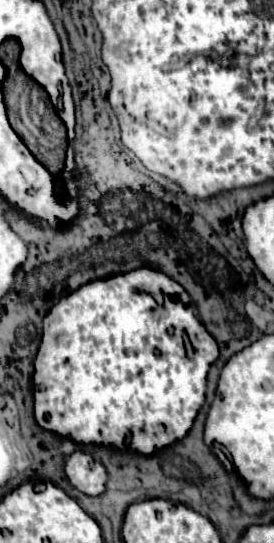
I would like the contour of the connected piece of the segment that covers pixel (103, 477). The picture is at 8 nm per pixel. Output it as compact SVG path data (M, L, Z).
M75 452L65 464L65 474L71 486L87 496L101 496L107 484L107 472L101 462L85 452Z

